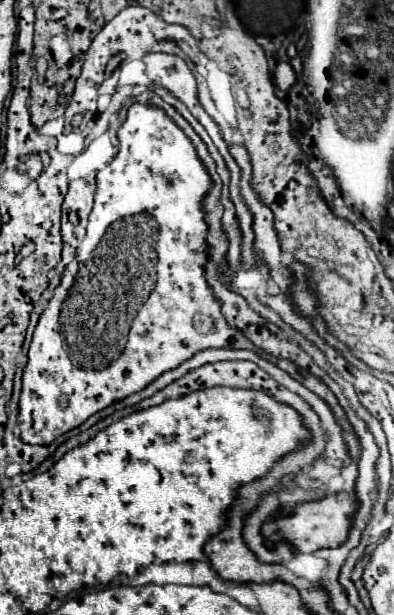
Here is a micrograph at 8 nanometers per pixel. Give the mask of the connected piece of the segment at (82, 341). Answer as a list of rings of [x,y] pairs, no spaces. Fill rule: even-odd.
[[[133,103],[129,107],[127,119],[121,125],[117,137],[119,153],[107,167],[97,173],[97,193],[93,211],[89,215],[87,235],[81,241],[75,259],[65,267],[61,285],[53,291],[53,297],[33,333],[29,363],[23,373],[23,391],[19,399],[19,427],[23,443],[49,445],[55,437],[79,427],[99,409],[105,409],[111,403],[145,389],[163,371],[177,367],[181,361],[209,347],[251,349],[259,353],[259,357],[267,357],[267,361],[279,365],[283,371],[291,373],[291,377],[323,397],[331,405],[339,425],[343,425],[347,419],[345,411],[341,409],[337,397],[327,385],[323,385],[321,381],[311,383],[307,377],[299,375],[301,369],[293,361],[271,357],[265,349],[253,345],[239,329],[231,327],[223,317],[221,301],[213,295],[213,289],[205,279],[205,265],[209,261],[209,225],[205,223],[205,213],[201,211],[205,211],[203,199],[211,191],[213,179],[207,167],[197,157],[197,149],[191,139],[183,133],[179,125],[173,123],[173,119],[163,109],[147,103]],[[119,329],[123,329],[123,345],[127,345],[127,349],[119,349]]]

